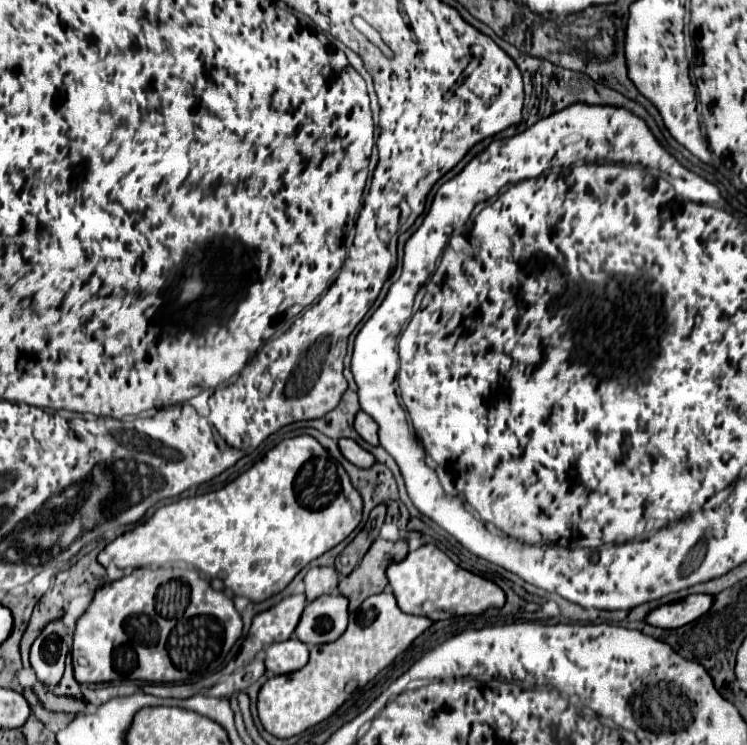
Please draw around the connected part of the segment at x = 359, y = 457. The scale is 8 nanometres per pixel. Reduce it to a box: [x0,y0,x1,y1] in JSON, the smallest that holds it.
[339,439,375,467]

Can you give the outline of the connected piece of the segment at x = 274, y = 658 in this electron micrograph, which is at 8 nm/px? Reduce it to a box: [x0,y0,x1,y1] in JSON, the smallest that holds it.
[265,637,309,675]

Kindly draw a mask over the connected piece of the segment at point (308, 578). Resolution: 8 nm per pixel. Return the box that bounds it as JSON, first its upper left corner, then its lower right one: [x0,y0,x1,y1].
[305,567,339,601]

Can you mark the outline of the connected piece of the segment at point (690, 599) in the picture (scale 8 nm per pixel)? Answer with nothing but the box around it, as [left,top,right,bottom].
[647,595,713,629]

